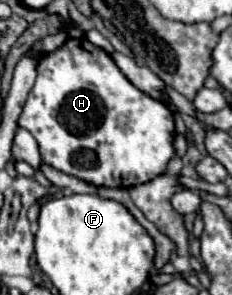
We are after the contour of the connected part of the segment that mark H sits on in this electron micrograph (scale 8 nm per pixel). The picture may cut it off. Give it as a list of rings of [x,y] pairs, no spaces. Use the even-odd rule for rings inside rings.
[[[69,38],[55,52],[43,54],[37,64],[35,86],[23,106],[19,126],[33,134],[45,164],[93,186],[131,188],[149,182],[165,172],[167,162],[175,154],[173,112],[163,102],[153,100],[135,88],[117,68],[113,58],[87,38]]]

